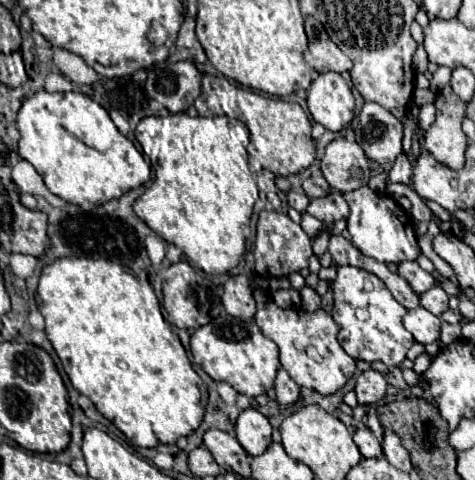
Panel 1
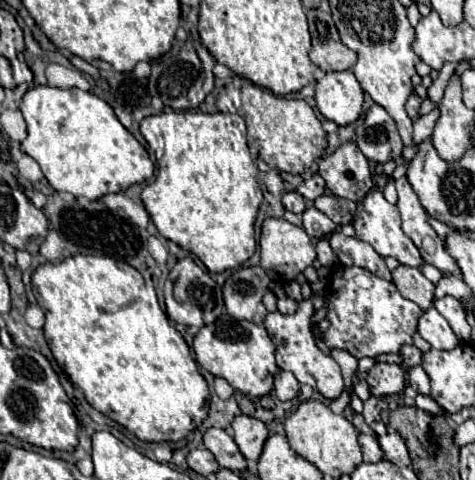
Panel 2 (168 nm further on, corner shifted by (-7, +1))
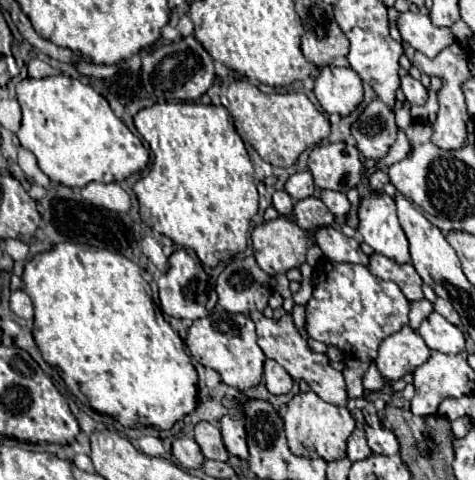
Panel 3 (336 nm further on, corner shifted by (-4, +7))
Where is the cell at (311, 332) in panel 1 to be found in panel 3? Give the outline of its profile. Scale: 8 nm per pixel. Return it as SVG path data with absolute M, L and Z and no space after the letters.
M260 311L250 313L252 321L256 323L256 335L258 335L258 345L264 351L268 359L274 359L280 363L296 381L304 379L310 389L326 403L332 403L336 407L346 407L348 405L348 393L346 393L346 383L340 371L330 367L330 359L324 353L312 353L306 345L306 339L300 337L298 329L292 323L292 315L284 315L282 319L266 319Z

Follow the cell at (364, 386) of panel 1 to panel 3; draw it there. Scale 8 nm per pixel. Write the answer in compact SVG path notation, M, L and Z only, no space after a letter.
M404 325L398 333L382 341L378 349L376 365L382 377L396 381L402 379L404 373L412 373L418 365L426 363L428 357L430 357L430 349L420 337L420 333Z

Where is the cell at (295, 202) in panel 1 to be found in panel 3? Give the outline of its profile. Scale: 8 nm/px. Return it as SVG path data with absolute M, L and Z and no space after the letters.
M276 191L272 195L272 207L282 215L282 217L290 217L292 209L294 209L294 199L286 193L286 191Z

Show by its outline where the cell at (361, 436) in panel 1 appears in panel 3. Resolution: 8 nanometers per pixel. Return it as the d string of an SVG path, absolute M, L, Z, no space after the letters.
M356 429L350 439L348 439L348 447L346 447L346 457L354 463L354 461L362 461L366 457L372 455L372 449L368 447L368 441L366 441L366 435L364 431Z

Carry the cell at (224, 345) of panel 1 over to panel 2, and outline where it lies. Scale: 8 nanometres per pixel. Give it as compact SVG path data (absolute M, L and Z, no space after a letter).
M221 315L215 323L205 325L195 335L193 351L197 363L203 369L213 373L215 377L227 379L235 391L241 391L249 397L263 397L271 393L273 375L277 373L279 367L275 363L275 343L271 341L263 325Z

